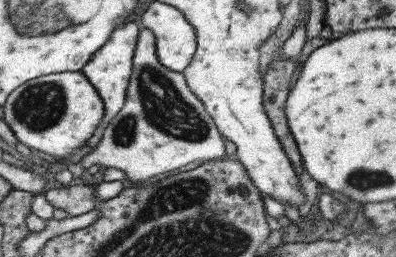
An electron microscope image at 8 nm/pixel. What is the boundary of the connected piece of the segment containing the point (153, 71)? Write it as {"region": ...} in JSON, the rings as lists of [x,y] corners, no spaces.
{"region":[[[150,28],[140,30],[135,64],[128,99],[124,107],[109,123],[101,142],[84,155],[80,164],[84,169],[95,164],[124,170],[131,182],[149,183],[149,178],[173,173],[191,162],[207,162],[226,158],[225,138],[216,120],[207,112],[204,102],[189,88],[182,72],[167,68],[157,55],[155,33]]]}

